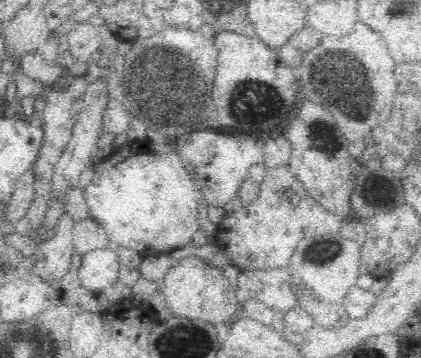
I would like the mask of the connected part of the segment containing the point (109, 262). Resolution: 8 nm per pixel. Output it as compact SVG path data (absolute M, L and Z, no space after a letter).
M102 249L98 253L88 251L82 257L82 267L80 267L82 285L86 289L90 289L92 285L102 287L104 283L114 283L116 281L116 269L118 269L118 263L116 263L112 251L106 251L106 249Z

